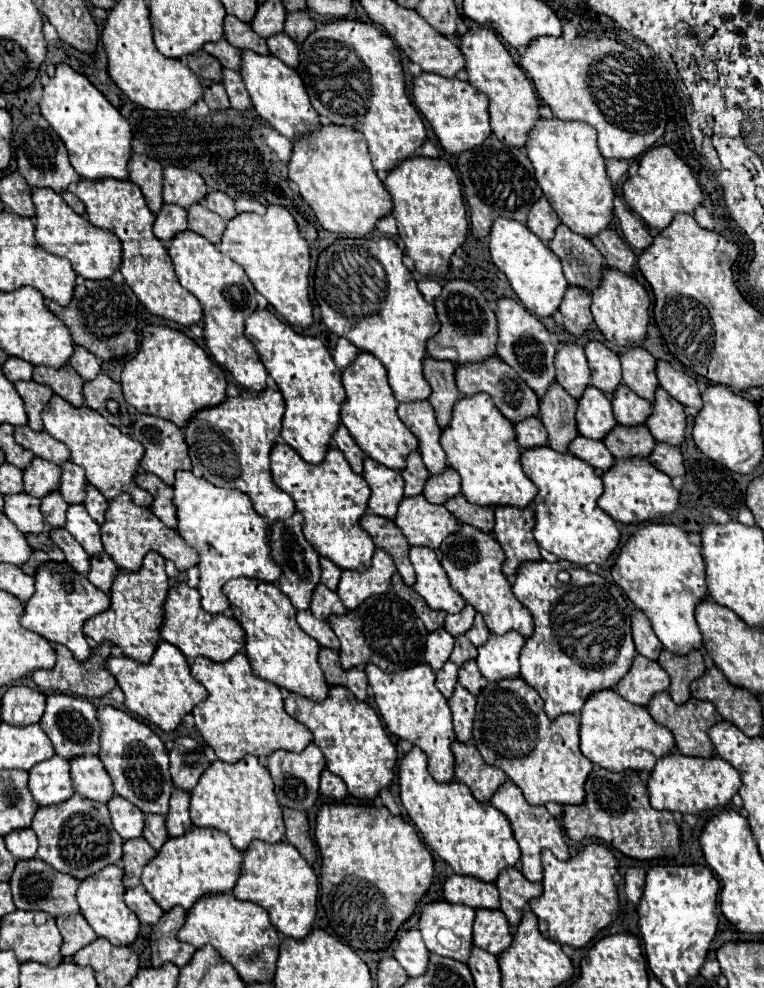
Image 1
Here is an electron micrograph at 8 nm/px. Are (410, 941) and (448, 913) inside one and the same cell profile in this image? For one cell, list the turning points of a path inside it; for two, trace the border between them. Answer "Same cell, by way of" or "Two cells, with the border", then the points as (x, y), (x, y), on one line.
Two cells, with the border (417, 929), (421, 931), (424, 943), (427, 945), (427, 948), (432, 953)

